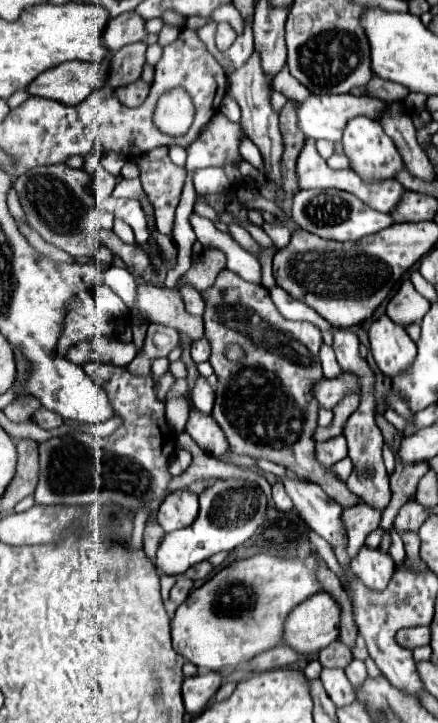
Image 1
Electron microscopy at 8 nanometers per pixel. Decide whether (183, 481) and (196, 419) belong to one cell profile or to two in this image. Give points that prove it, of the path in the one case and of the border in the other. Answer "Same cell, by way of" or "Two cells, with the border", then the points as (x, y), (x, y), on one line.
Two cells, with the border (185, 432), (190, 435), (204, 453), (218, 458)

